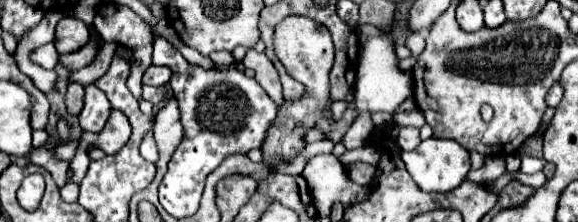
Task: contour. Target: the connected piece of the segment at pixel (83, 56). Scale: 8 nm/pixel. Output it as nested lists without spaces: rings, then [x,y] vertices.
[[[95,32],[85,47],[81,47],[81,49],[75,51],[75,53],[61,55],[61,65],[65,65],[69,71],[75,71],[75,69],[87,67],[87,65],[97,57],[99,43],[101,43],[101,37],[99,37],[99,33]]]

